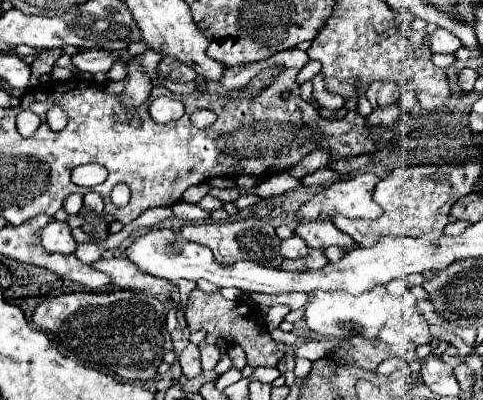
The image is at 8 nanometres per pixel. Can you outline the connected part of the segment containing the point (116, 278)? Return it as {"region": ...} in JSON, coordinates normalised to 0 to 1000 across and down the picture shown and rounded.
{"region":[[[259,643],[205,648],[201,658],[193,658],[193,668],[230,688],[230,713],[251,723],[280,723],[284,730],[302,730],[321,740],[354,733],[362,723],[362,713],[342,698],[325,698],[284,678],[284,668],[271,663]]]}

